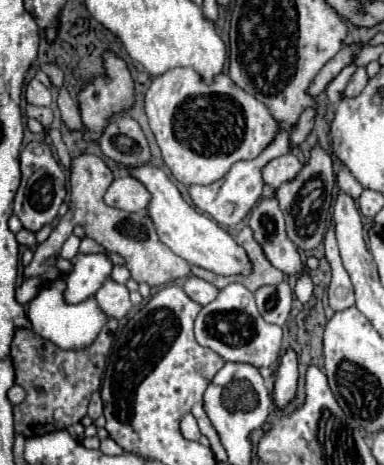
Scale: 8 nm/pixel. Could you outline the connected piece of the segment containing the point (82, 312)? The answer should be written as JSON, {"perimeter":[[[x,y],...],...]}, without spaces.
{"perimeter":[[[57,278],[51,284],[43,286],[41,292],[29,302],[27,318],[31,322],[31,330],[37,336],[53,342],[61,350],[81,350],[97,338],[97,334],[101,332],[101,328],[105,326],[109,316],[99,308],[99,304],[93,296],[79,304],[67,304],[63,294],[65,294],[65,278]]]}

